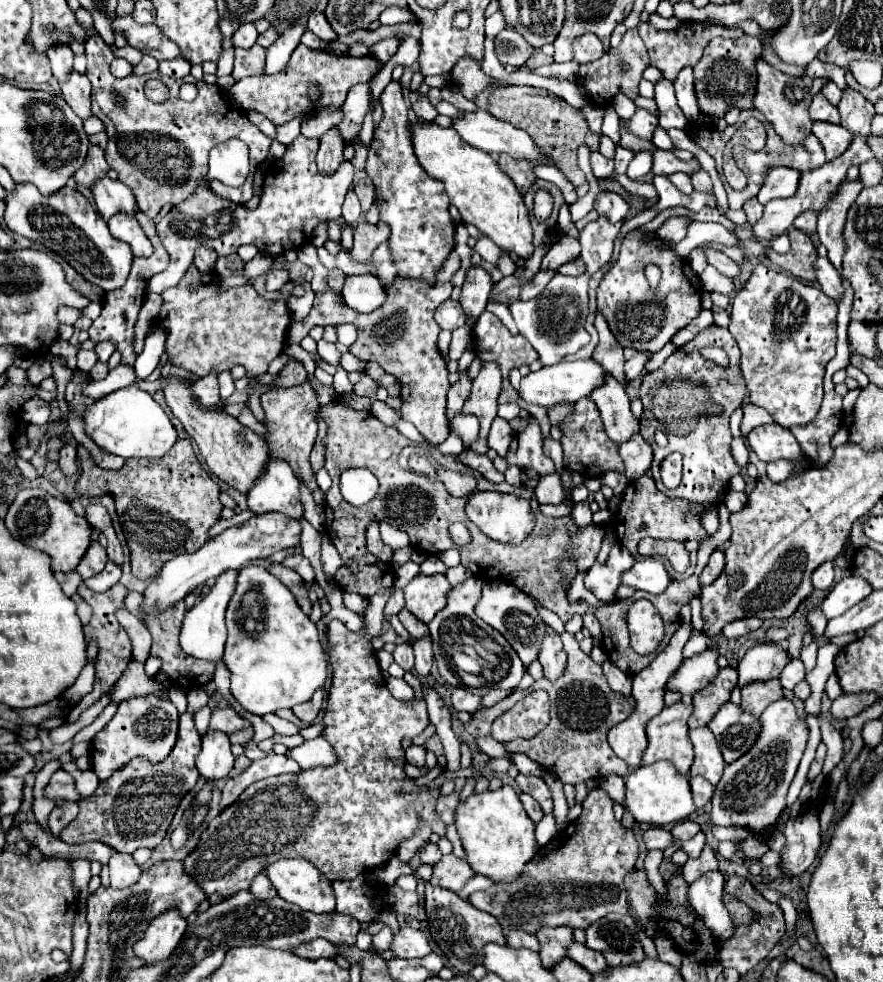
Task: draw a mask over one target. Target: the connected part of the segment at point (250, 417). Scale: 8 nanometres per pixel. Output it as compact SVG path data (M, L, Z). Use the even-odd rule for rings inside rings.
M248 401L246 402L246 406L242 409L242 411L240 411L240 415L238 415L238 421L240 421L244 427L252 429L254 433L258 433L260 437L264 437L264 435L266 435L266 427L258 423L258 419L254 417L254 413L250 410Z

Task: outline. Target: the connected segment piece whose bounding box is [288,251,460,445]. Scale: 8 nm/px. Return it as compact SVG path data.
M456 251L446 257L446 261L436 269L436 281L428 283L424 279L396 277L392 283L386 283L384 289L388 293L386 303L372 313L356 313L350 309L334 291L316 293L314 307L310 315L302 321L292 321L288 331L288 343L300 343L314 325L336 325L336 323L352 323L358 329L358 339L350 347L350 353L362 361L376 361L386 373L398 377L402 385L402 419L414 423L420 435L438 445L448 437L448 423L444 417L444 405L447 403L448 369L446 361L436 351L436 341L440 327L434 321L434 309L450 299L452 293L452 275L460 269L460 257Z

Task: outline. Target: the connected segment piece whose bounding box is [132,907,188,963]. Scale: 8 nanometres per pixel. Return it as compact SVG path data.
M172 907L152 919L146 935L132 949L146 963L164 961L176 949L186 931L186 925L186 917L176 907Z

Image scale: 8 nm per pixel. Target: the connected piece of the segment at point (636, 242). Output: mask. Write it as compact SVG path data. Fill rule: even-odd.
M636 231L626 235L618 261L608 269L598 285L598 309L604 313L610 331L616 335L622 347L654 353L662 349L682 327L698 317L702 311L702 285L686 259L682 261L682 257L678 257L672 249L654 247L652 239L654 235L648 235L648 241L644 241ZM646 265L656 265L662 271L660 283L656 287L650 287L644 275Z

